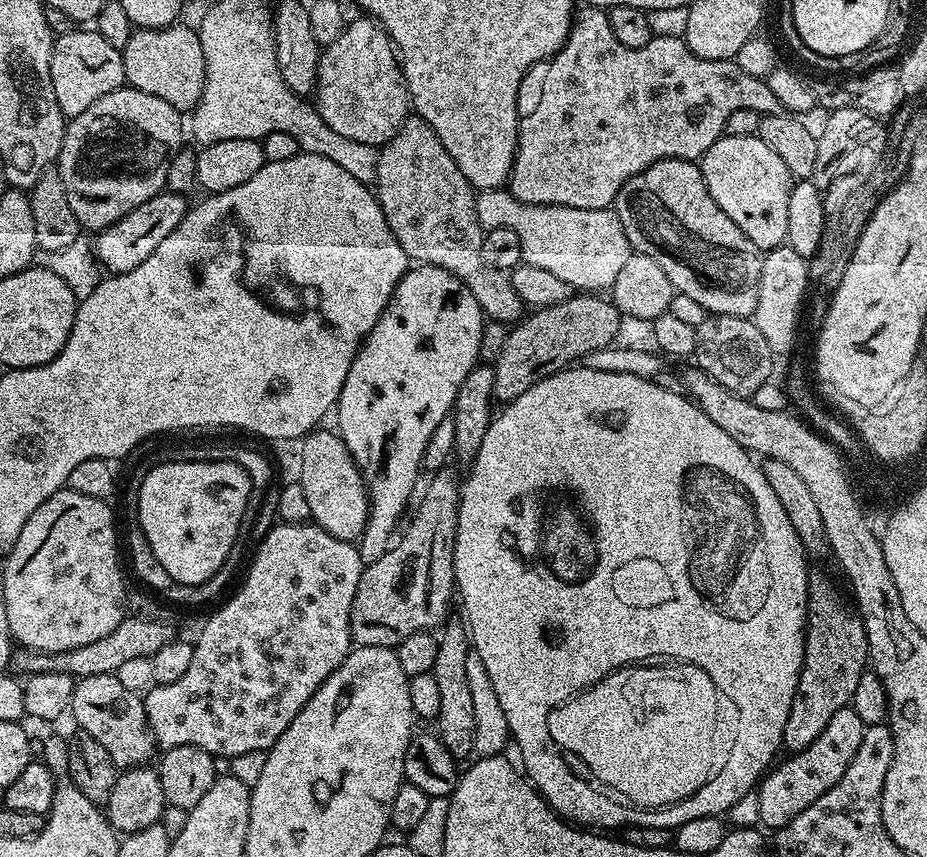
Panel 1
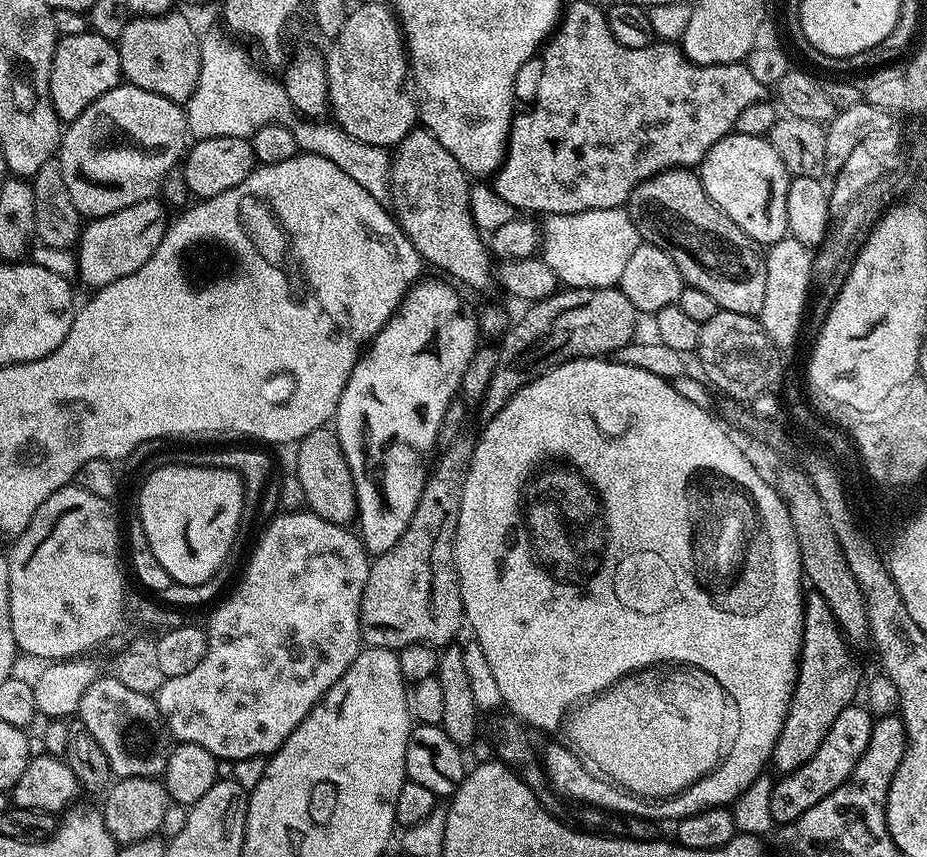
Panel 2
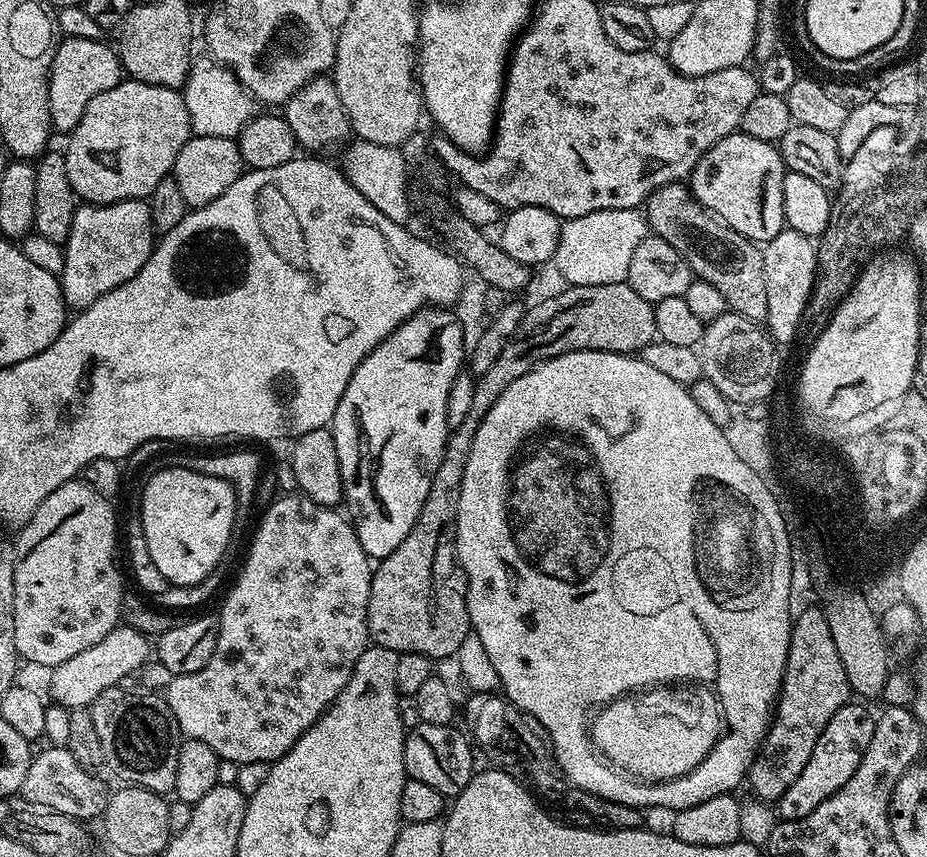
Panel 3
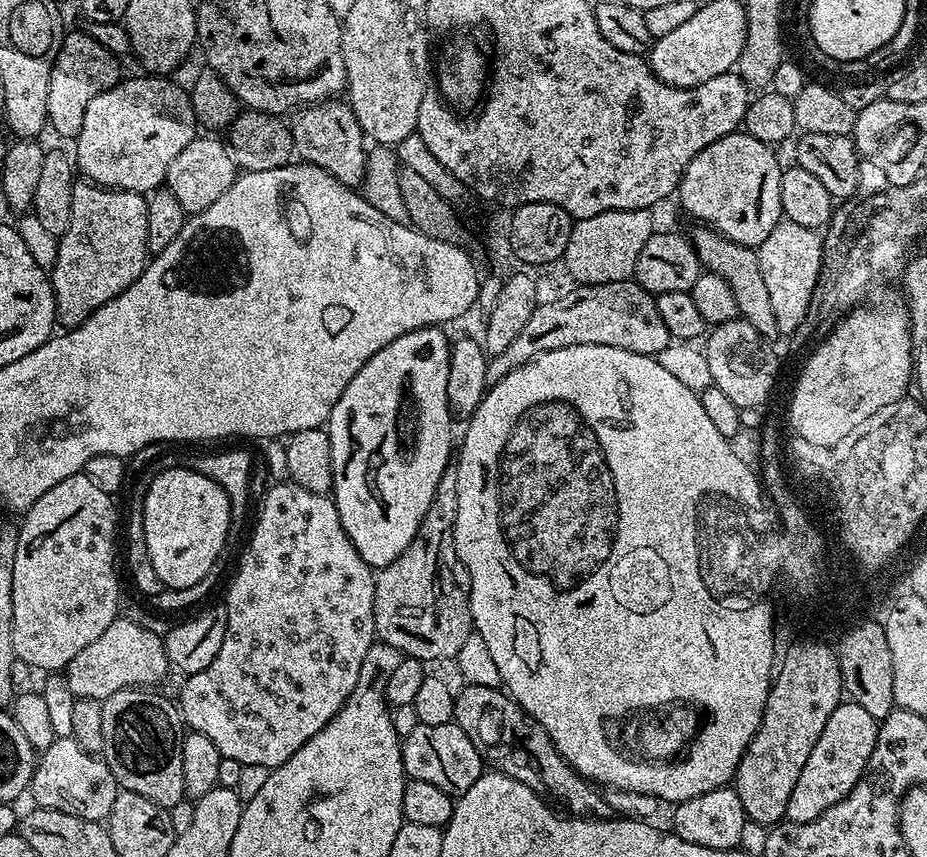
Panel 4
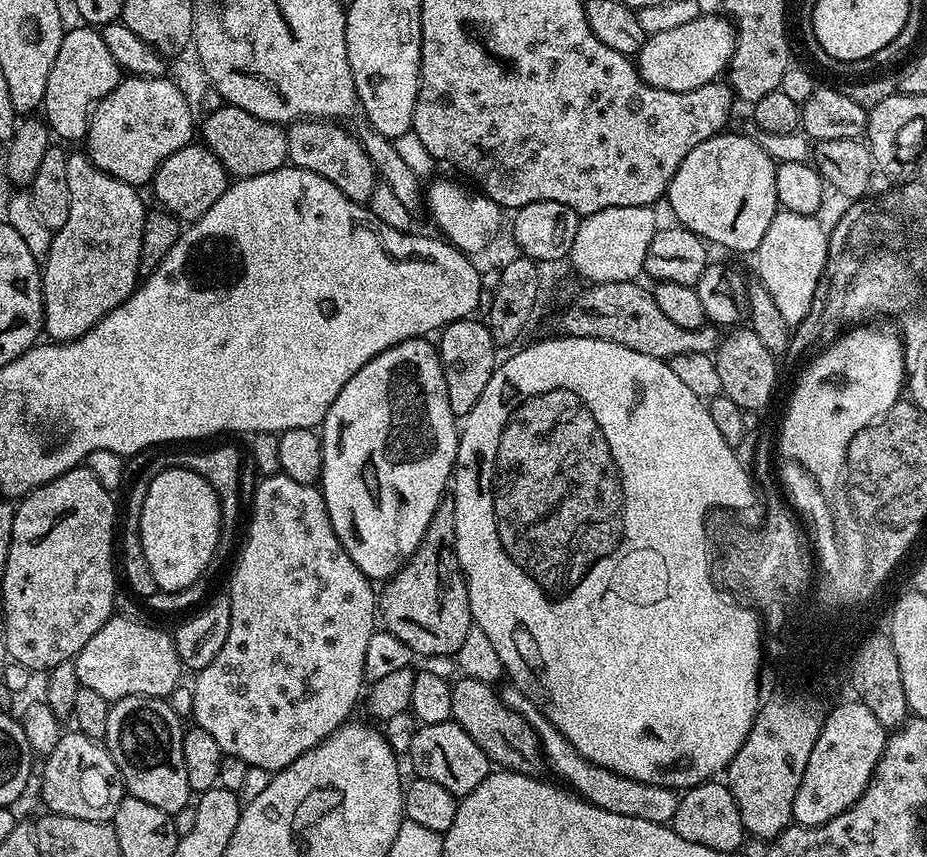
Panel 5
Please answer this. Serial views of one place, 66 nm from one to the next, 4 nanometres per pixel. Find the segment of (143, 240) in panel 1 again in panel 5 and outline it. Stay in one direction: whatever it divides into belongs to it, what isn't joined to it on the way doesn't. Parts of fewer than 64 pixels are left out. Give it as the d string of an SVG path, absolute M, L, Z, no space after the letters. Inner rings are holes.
M83 151L72 152L66 162L66 179L70 185L70 218L66 226L52 233L50 250L42 261L44 282L44 332L52 342L77 340L86 334L103 316L110 314L138 287L140 255L142 254L142 226L146 207L135 187L92 165Z

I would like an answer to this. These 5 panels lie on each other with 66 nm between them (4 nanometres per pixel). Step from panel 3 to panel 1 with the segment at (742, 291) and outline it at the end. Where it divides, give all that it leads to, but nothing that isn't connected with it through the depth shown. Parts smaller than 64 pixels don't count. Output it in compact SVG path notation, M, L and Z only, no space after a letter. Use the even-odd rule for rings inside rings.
M666 158L634 174L622 186L622 190L618 190L614 211L618 222L622 222L622 230L626 230L632 251L646 254L646 258L654 258L654 262L662 266L666 278L670 278L676 292L686 294L686 298L694 298L705 313L714 316L755 317L764 261L762 250L754 246L754 242L750 242L750 238L738 230L726 210L714 202L697 161Z

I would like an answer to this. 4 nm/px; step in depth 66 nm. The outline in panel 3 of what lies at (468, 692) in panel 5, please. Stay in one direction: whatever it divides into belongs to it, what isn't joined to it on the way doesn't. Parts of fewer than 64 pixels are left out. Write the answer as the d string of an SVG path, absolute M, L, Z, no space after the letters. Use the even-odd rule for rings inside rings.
M472 692L469 697L469 700L465 704L463 701L462 704L462 720L464 716L465 722L468 723L467 731L470 733L471 743L479 751L480 748L484 751L485 758L489 760L487 763L491 767L499 768L501 772L510 774L523 788L527 788L533 796L543 801L557 820L575 828L589 828L603 832L645 827L645 813L641 809L634 806L622 806L622 802L606 802L594 794L586 794L586 790L578 790L572 784L566 783L552 749L550 734L542 726L542 722L538 722L538 718L526 714L518 706L511 704L503 695L495 692Z

